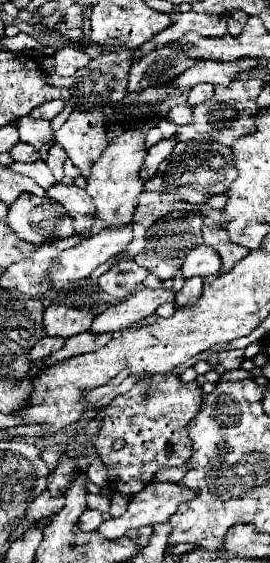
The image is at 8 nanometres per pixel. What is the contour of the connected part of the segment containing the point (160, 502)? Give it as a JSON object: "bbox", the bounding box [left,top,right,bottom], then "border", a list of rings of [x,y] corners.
{"bbox":[97,482,195,540],"border":[[[153,482],[129,500],[129,508],[123,516],[105,520],[97,532],[113,540],[125,536],[125,532],[133,528],[167,522],[177,506],[193,500],[193,496],[195,492],[179,482]]]}

